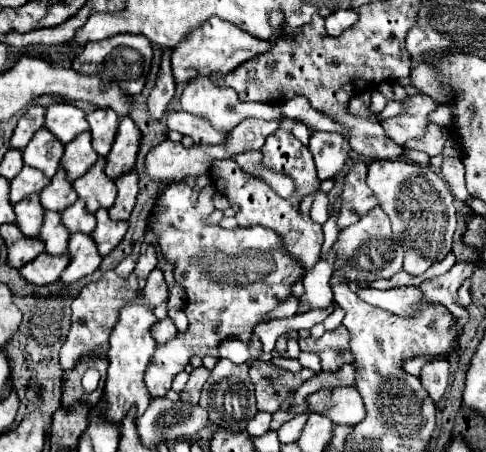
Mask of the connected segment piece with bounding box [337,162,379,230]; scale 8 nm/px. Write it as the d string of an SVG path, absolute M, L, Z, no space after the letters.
M355 162L345 178L345 190L341 194L341 210L337 218L337 228L343 230L345 226L357 222L367 210L375 208L379 202L373 196L371 188L365 182L367 178L367 164L365 162Z

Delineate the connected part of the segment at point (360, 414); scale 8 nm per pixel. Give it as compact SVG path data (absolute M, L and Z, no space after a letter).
M355 386L317 390L307 396L307 406L311 412L331 418L333 424L351 426L359 424L365 418L363 402Z

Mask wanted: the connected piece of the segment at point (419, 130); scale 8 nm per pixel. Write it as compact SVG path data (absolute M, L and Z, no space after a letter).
M417 94L409 96L405 100L403 110L395 118L385 120L383 128L393 142L403 146L405 140L417 138L417 136L423 134L425 126L429 124L427 116L429 116L431 110L433 110L433 100L431 98L427 98L427 102L423 104L423 98L417 98Z

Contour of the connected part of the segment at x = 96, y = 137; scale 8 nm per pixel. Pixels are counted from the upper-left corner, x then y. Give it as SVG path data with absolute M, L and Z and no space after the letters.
M97 108L93 110L91 114L87 114L87 122L91 126L91 134L93 134L93 148L99 156L107 156L111 146L113 146L113 140L115 140L115 134L117 134L117 126L119 126L119 116L107 108Z

